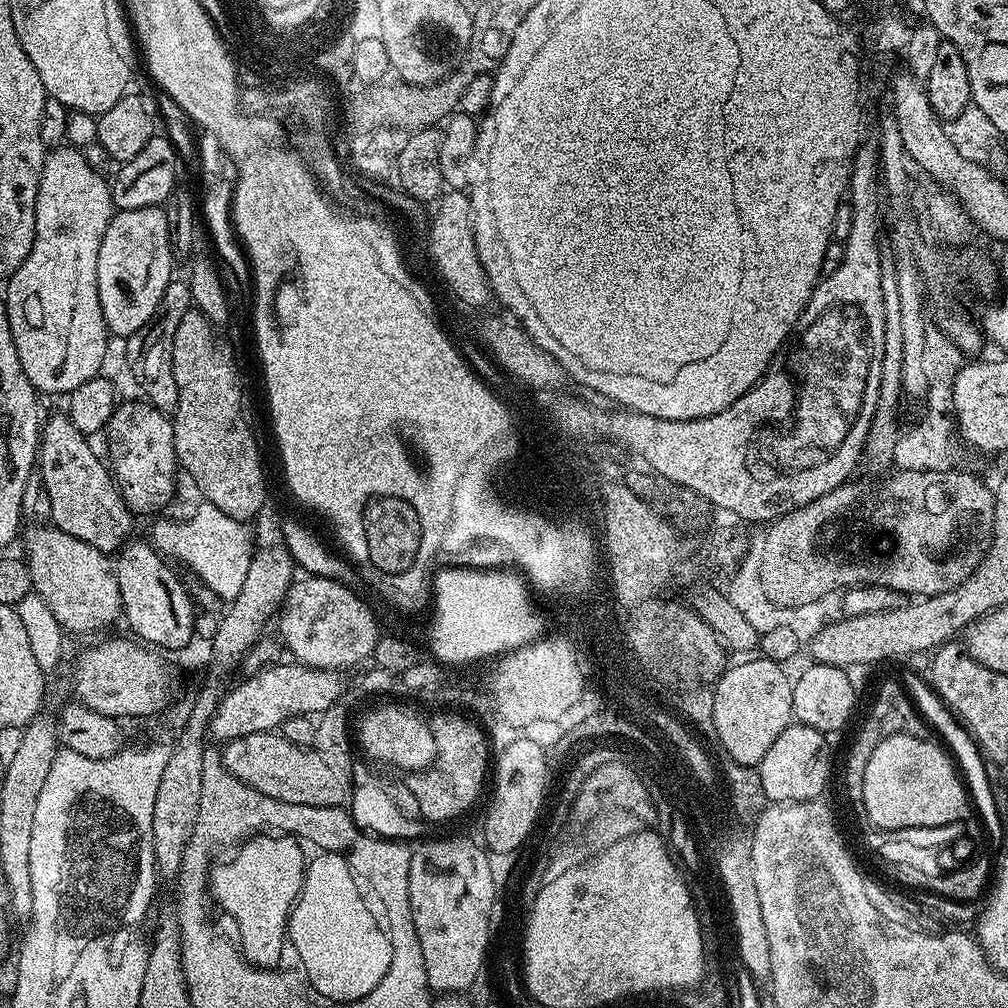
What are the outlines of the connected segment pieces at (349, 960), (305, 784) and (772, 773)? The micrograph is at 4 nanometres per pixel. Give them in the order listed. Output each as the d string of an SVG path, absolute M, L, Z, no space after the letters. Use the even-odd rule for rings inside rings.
M321 851L316 855L320 856L307 861L300 897L288 915L287 939L316 993L330 1002L360 1000L390 970L392 947L361 908L348 876L347 859L339 852Z
M279 731L246 734L223 745L222 763L227 772L246 786L278 798L278 802L294 802L302 806L338 808L349 803L353 792L350 776L343 768L330 766L311 747L286 742Z
M791 723L774 738L770 750L766 750L766 758L758 765L762 778L762 790L765 801L774 804L789 804L803 800L820 800L824 787L829 787L830 777L828 760L833 756L833 749L828 748L829 737L823 732L814 730L805 724Z

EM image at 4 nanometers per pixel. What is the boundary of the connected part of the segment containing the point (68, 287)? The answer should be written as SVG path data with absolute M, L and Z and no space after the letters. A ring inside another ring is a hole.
M71 146L53 147L44 158L34 218L36 233L30 254L26 254L26 262L8 277L8 289L2 300L18 350L18 362L22 362L22 370L37 393L71 394L82 382L90 382L90 378L101 375L103 368L100 367L108 356L110 333L98 298L98 246L102 246L106 226L110 226L113 215L111 183L90 166L83 151Z

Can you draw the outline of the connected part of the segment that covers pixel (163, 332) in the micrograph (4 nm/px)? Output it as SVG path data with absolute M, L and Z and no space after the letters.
M174 278L166 286L162 298L158 302L158 310L133 336L127 337L124 352L128 355L128 364L145 392L147 403L153 404L159 412L175 413L178 406L178 382L174 382L174 362L172 361L172 347L174 346L174 330L178 330L178 322L182 314L186 314L193 307L192 295L187 283L183 279Z

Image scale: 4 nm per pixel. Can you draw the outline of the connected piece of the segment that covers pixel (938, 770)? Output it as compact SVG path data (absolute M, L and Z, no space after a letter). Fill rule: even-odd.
M891 736L874 746L862 782L862 800L870 822L876 828L880 829L883 824L940 824L940 820L956 820L956 816L964 813L964 804L970 797L961 773L953 757L939 743L932 743L931 739Z

